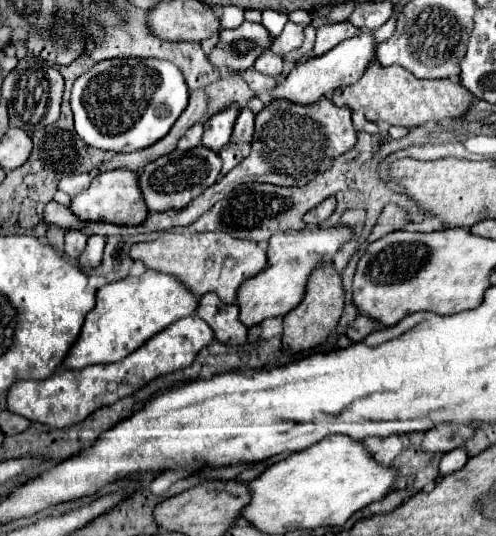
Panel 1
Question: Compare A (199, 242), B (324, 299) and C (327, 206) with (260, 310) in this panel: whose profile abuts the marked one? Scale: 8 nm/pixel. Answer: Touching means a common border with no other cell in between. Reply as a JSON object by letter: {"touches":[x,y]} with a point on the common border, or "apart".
{"A":{"touches":[252,276]},"B":{"touches":[305,287]},"C":{"touches":[317,226]}}

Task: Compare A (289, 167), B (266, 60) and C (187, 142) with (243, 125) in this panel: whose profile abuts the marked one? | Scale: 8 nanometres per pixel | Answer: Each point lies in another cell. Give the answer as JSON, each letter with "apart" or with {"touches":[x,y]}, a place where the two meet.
{"A":{"touches":[254,129]},"B":"apart","C":"apart"}

